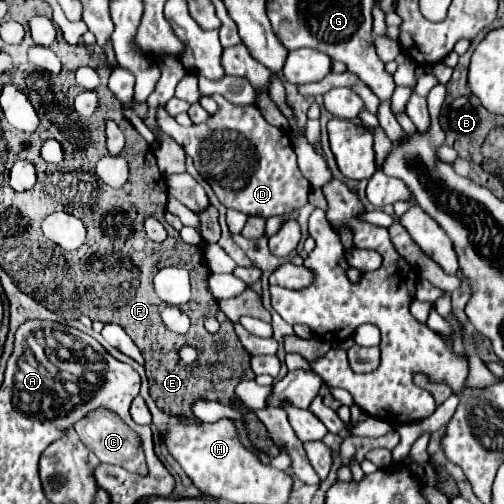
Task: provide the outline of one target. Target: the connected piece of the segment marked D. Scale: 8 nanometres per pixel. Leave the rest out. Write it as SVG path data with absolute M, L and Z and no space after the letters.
M214 95L212 99L216 99L220 109L206 123L182 127L164 111L164 107L158 107L156 121L162 131L182 145L186 155L192 155L194 167L210 183L220 203L246 215L266 219L306 205L310 183L298 169L288 135L282 129L268 125L256 105L232 105L220 95Z

